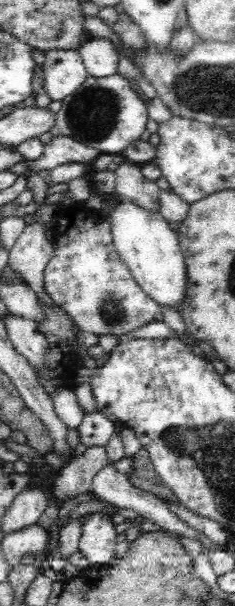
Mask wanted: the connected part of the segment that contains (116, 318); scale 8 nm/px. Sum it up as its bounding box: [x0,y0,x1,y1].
[43,202,162,339]

